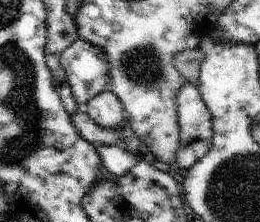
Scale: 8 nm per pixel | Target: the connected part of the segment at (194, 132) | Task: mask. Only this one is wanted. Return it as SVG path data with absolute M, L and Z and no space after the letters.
M191 82L181 88L176 104L179 122L177 164L189 170L211 148L213 116L203 102L198 87Z

